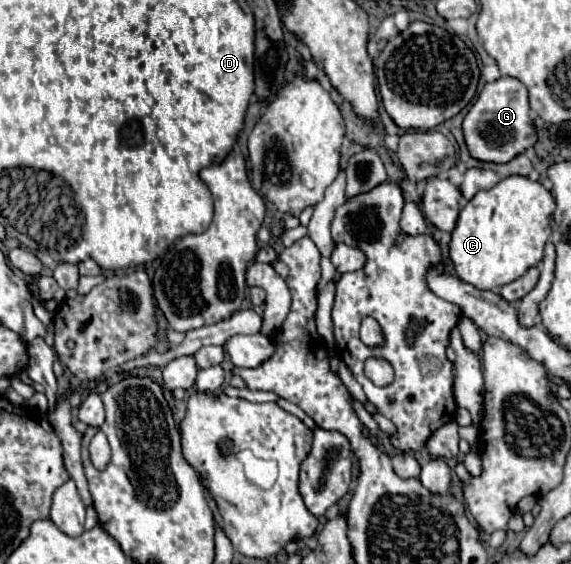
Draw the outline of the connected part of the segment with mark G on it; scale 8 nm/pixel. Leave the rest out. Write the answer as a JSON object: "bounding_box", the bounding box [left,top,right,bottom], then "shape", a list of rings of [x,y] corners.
{"bounding_box":[462,77,538,163],"shape":[[[500,77],[494,83],[486,83],[476,103],[464,117],[462,133],[470,155],[486,163],[508,163],[538,141],[534,121],[530,119],[528,91],[514,77]]]}

